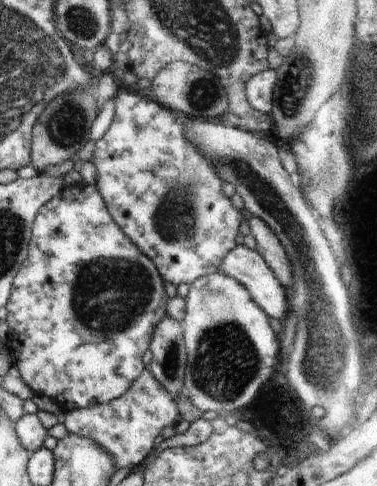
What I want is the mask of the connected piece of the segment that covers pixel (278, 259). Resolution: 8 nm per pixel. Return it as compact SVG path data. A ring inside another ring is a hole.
M252 217L249 221L251 234L257 242L255 250L268 263L280 284L283 284L284 288L288 290L293 285L293 274L282 243L263 220Z

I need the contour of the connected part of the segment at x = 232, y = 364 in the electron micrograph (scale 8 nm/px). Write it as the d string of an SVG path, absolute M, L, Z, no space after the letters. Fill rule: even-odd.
M217 270L212 274L197 278L185 300L186 316L181 320L187 361L184 371L183 393L202 412L219 412L226 415L247 408L260 392L262 384L272 376L278 362L280 344L270 328L268 315L256 304L246 287L231 276Z

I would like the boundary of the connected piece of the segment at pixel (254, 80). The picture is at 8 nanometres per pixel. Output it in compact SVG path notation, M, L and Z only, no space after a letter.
M269 68L247 80L245 91L248 102L262 114L272 115L276 81L276 70Z

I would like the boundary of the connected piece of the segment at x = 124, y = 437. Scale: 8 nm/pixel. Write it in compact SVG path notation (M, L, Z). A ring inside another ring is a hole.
M146 369L120 399L83 409L69 410L66 412L63 425L70 433L91 438L103 446L115 458L117 468L139 469L142 460L155 448L154 440L158 438L162 429L165 426L175 426L181 420L174 399L165 388L161 388L161 384L158 384L153 374Z

